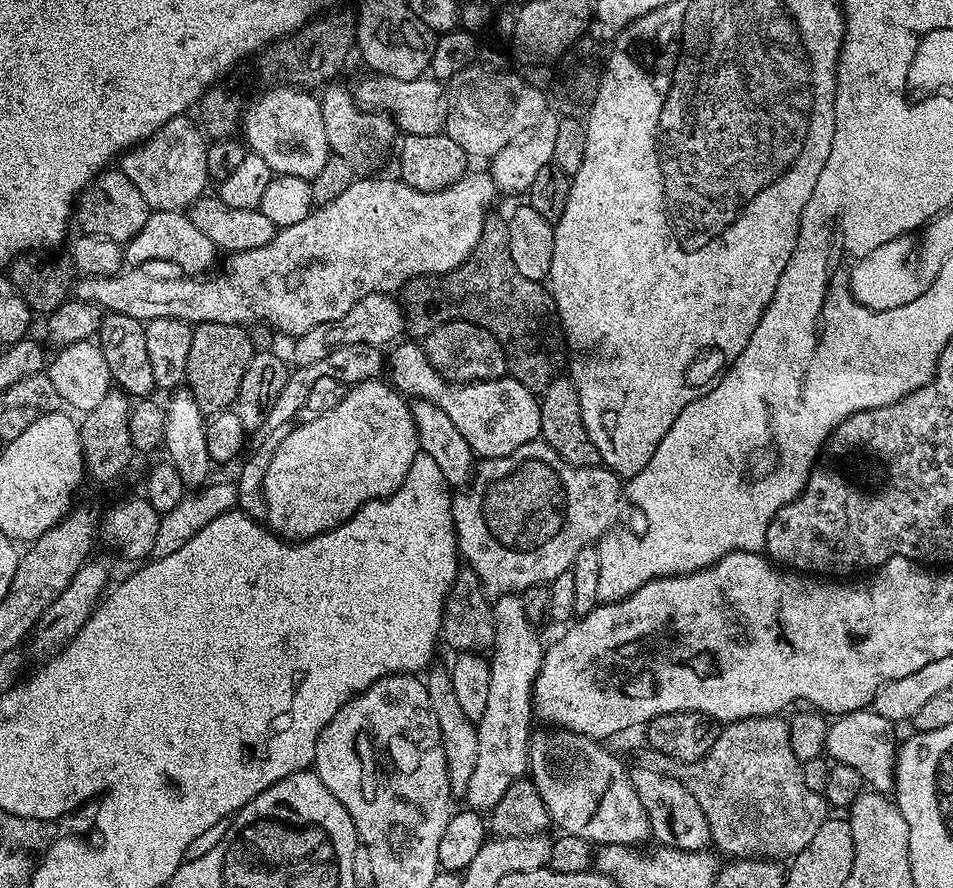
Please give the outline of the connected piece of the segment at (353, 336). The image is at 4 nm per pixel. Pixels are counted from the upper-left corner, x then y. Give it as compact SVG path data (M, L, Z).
M386 292L366 294L366 298L362 298L362 302L358 302L354 306L350 306L350 310L346 310L346 314L342 314L342 318L338 318L334 322L322 322L322 326L314 326L314 330L306 330L306 334L295 337L293 344L296 345L292 348L293 361L291 360L291 363L296 366L310 366L342 346L369 344L383 349L384 344L395 345L403 337L400 335L405 335L405 332L404 305L395 295Z

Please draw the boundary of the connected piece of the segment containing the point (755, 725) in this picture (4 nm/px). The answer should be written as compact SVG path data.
M779 715L751 716L723 725L717 731L714 746L710 746L701 760L681 764L678 760L666 758L666 754L658 754L658 750L648 748L641 754L639 763L658 774L673 776L682 782L682 786L686 786L686 790L690 790L690 794L694 794L698 806L702 806L702 814L706 814L712 844L720 847L728 858L787 861L806 850L806 846L810 846L810 841L814 839L818 826L830 818L828 801L821 793L806 787L800 769L802 762L790 746L788 720Z

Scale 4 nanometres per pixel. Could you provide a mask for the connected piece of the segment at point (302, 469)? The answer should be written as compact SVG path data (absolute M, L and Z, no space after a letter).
M380 378L353 384L334 410L314 422L297 423L270 458L264 483L267 527L289 542L329 532L363 504L393 496L419 452L409 401Z

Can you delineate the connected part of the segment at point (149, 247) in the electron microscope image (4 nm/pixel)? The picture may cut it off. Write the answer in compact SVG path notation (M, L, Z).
M153 211L146 226L142 226L142 230L123 245L123 253L125 261L132 266L148 266L151 260L161 260L164 264L173 264L176 267L173 269L184 274L204 274L215 262L218 249L184 212Z

